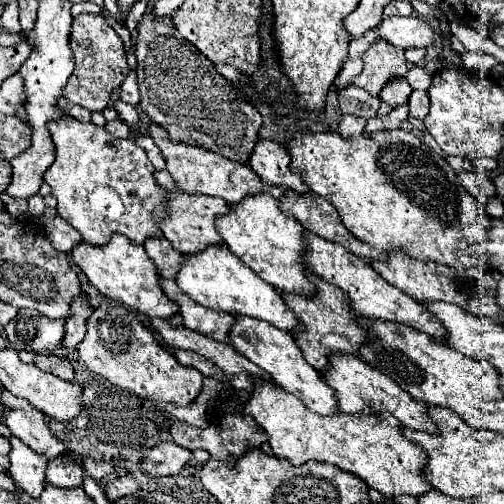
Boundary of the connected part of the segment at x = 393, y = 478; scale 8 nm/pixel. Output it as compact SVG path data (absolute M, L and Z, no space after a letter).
M259 382L255 386L257 388L251 392L251 400L243 406L243 414L253 416L265 430L277 458L285 458L293 466L301 466L311 460L333 464L339 470L355 474L385 498L401 494L417 498L433 490L429 480L423 476L427 464L425 450L403 436L403 426L397 418L389 416L389 412L381 412L383 416L373 416L373 412L359 416L343 412L335 416L321 416L305 408L301 400L279 386L273 388L273 384L267 382Z

